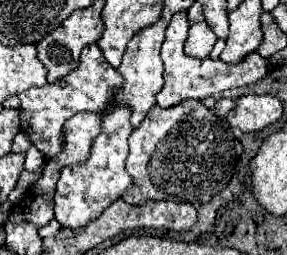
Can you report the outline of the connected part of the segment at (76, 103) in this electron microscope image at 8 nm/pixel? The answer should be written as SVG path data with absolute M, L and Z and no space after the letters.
M90 44L82 50L80 64L78 68L74 68L74 72L70 72L70 76L62 76L62 80L56 80L54 84L46 84L42 88L30 88L18 96L22 102L20 126L24 132L30 132L32 144L44 156L56 156L58 152L62 152L64 122L76 112L104 110L110 102L110 96L120 88L120 84L122 76L106 62L100 48L96 44Z

